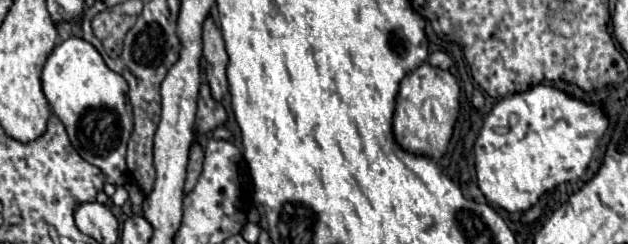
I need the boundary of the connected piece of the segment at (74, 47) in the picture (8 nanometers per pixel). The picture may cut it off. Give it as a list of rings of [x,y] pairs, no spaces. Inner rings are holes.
[[[73,36],[63,40],[47,58],[41,86],[79,156],[97,166],[109,184],[125,184],[125,150],[133,132],[133,112],[123,76],[109,70],[101,54],[87,40]]]

